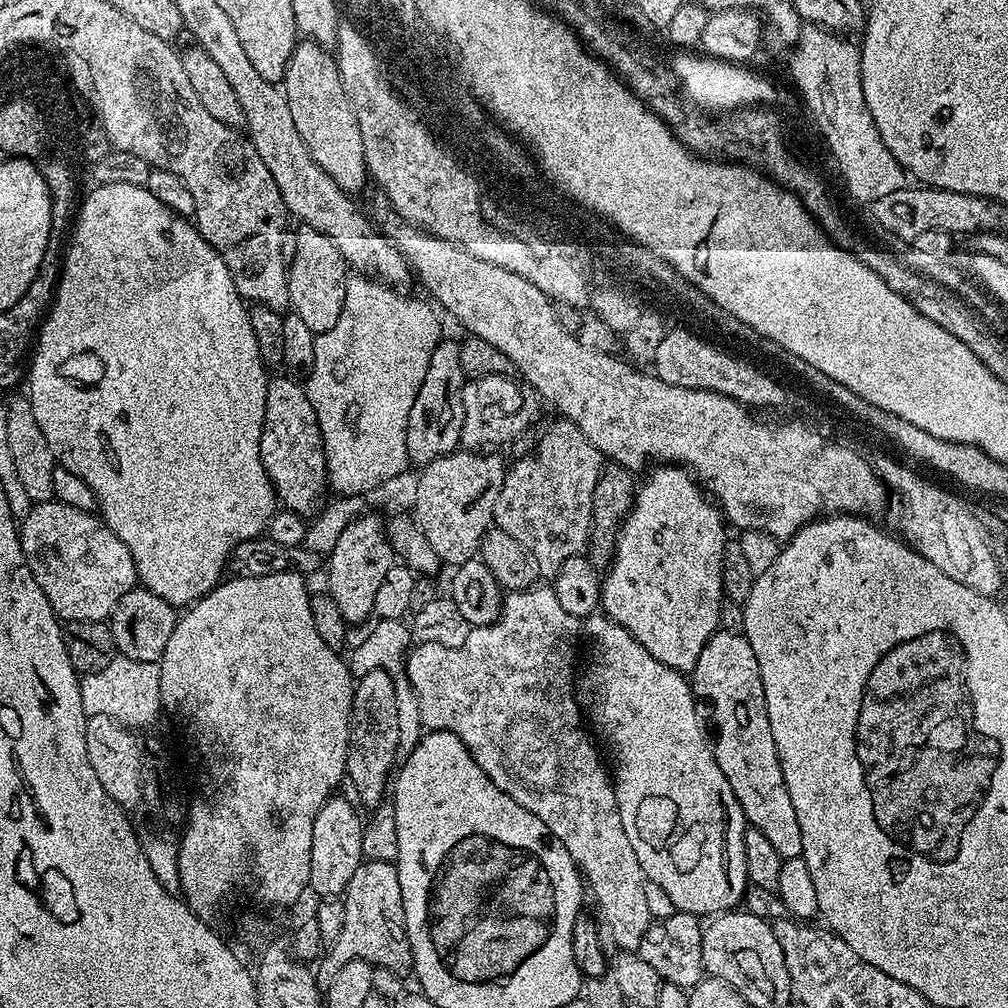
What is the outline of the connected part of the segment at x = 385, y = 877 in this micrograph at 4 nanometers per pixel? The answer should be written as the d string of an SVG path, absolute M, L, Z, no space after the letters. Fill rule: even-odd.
M364 860L360 863L358 870L354 870L354 875L350 877L342 903L342 934L338 934L333 944L327 945L314 968L317 986L321 990L328 988L334 974L338 974L340 967L351 960L364 960L375 967L384 967L399 974L413 971L412 947L404 925L402 886L398 882L398 870L393 861Z

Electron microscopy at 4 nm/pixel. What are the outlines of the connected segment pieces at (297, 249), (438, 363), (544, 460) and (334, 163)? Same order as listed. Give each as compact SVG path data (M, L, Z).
M307 226L297 227L296 237L290 240L290 259L288 266L288 302L291 311L313 334L333 329L342 315L342 306L346 297L347 280L350 269L342 254L326 234Z
M441 338L434 346L426 376L410 409L409 422L406 425L406 454L409 465L423 466L460 448L465 383L460 340Z
M564 418L559 421L561 424L548 424L544 429L544 436L538 442L538 446L529 456L515 461L504 473L504 485L498 494L498 502L494 502L494 514L492 519L495 527L506 530L506 534L510 534L510 538L515 538L518 542L522 542L522 546L526 546L526 550L534 558L536 563L536 571L541 577L554 578L558 574L558 569L562 567L562 562L566 562L566 558L574 558L581 555L587 549L588 535L592 533L592 507L594 506L594 488L598 486L598 478L600 470L604 467L605 457L600 455L600 451L595 448L586 438L586 434L582 434L582 430L573 424L571 420Z
M301 39L286 66L282 91L290 106L290 115L294 117L294 127L302 134L302 142L306 142L306 150L310 150L314 162L330 174L343 192L362 191L364 183L370 180L366 154L362 150L358 118L354 118L350 98L346 98L335 55L312 39Z

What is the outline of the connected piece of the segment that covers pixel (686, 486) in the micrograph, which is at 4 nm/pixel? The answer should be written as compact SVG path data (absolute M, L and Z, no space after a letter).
M656 466L647 473L648 481L639 485L636 494L636 503L633 504L631 512L624 519L624 524L620 528L620 535L616 537L616 555L612 558L612 564L602 576L600 586L600 608L603 615L609 616L615 624L620 624L632 635L635 640L642 642L646 650L662 662L662 666L670 666L674 670L685 674L691 673L694 665L698 662L698 654L702 654L702 646L710 642L710 638L721 627L720 608L725 599L724 587L722 586L722 562L724 561L724 528L726 521L717 505L706 495L703 488L696 483L691 472L680 466Z

